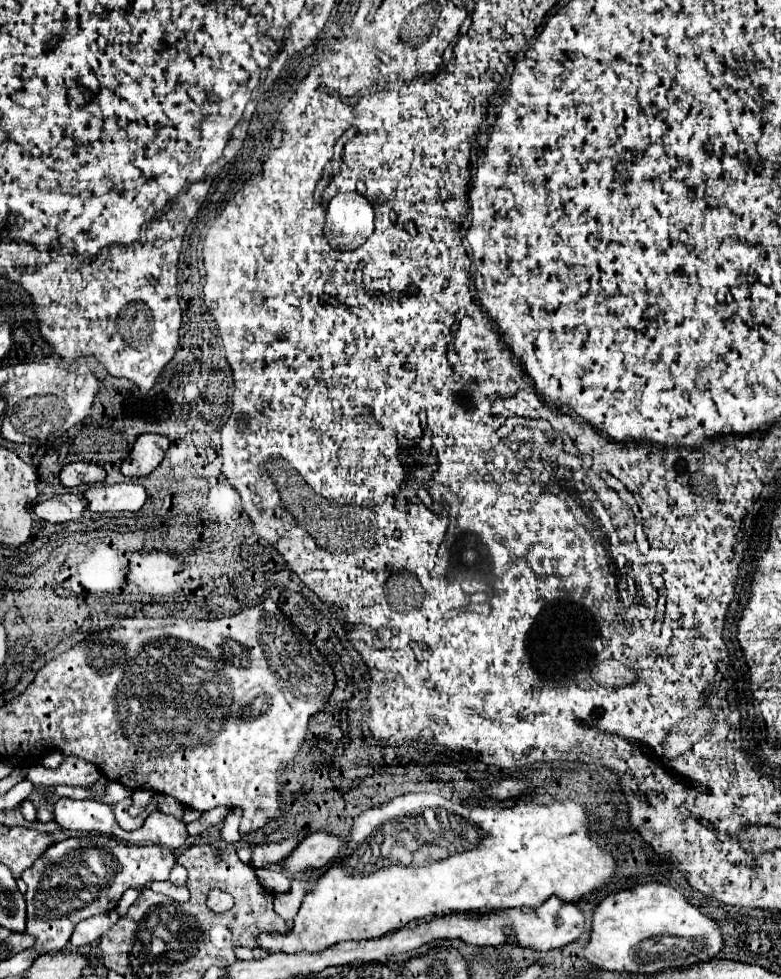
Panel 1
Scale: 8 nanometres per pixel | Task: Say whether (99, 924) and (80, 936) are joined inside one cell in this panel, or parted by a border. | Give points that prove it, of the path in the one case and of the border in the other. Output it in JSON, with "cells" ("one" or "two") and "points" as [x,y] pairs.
{"cells":"one","points":[[89,932]]}

